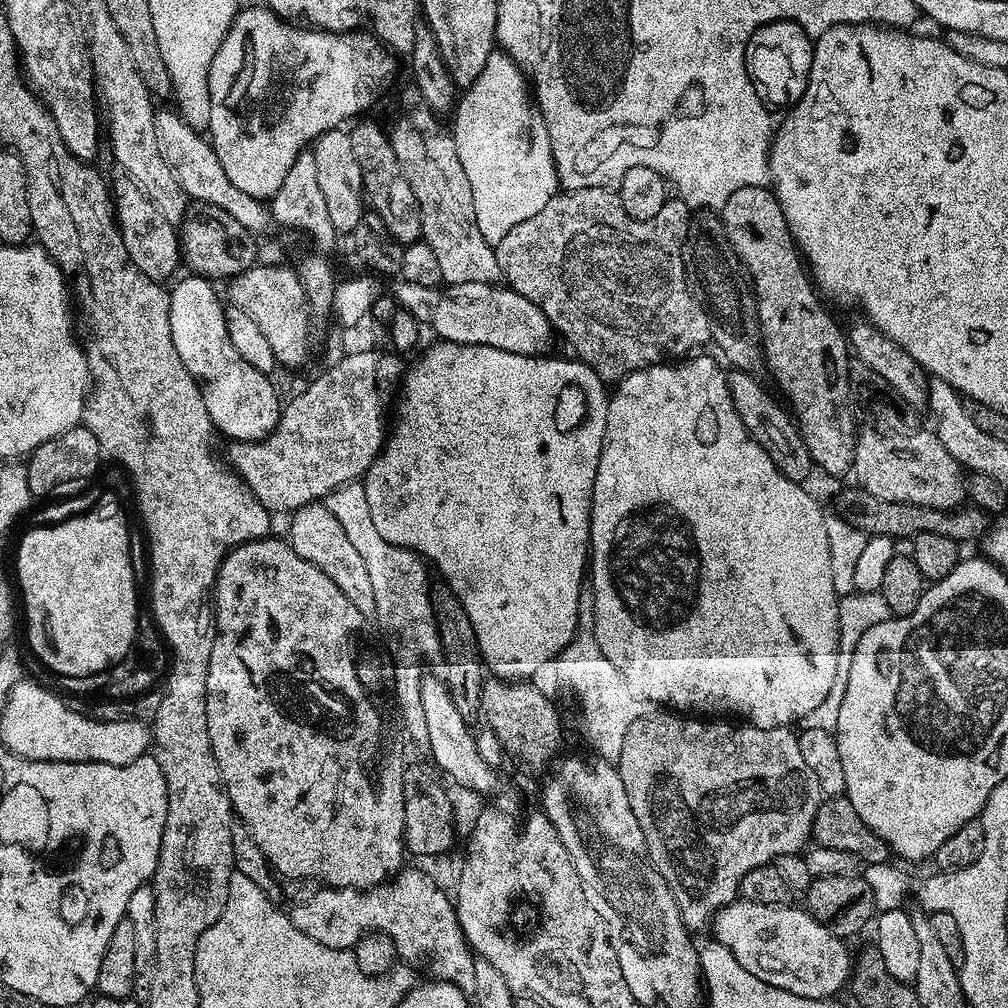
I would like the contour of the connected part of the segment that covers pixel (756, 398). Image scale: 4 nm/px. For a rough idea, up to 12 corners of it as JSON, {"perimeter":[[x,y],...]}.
{"perimeter":[[727,373],[742,426],[790,482],[814,465],[793,413],[753,373]]}

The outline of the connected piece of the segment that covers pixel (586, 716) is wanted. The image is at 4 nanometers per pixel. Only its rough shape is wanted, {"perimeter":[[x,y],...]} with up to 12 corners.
{"perimeter":[[591,583],[580,626],[556,657],[580,699],[595,755],[619,761],[626,730],[654,706],[636,696],[594,634]]}

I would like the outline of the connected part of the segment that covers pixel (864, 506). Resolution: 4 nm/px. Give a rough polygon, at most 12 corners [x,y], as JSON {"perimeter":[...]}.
{"perimeter":[[864,489],[839,494],[837,511],[868,535],[979,541],[989,517],[886,502]]}

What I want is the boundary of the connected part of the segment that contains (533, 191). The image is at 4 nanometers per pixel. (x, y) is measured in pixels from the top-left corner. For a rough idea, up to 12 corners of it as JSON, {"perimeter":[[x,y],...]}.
{"perimeter":[[503,50],[450,124],[494,246],[556,195],[550,134]]}

